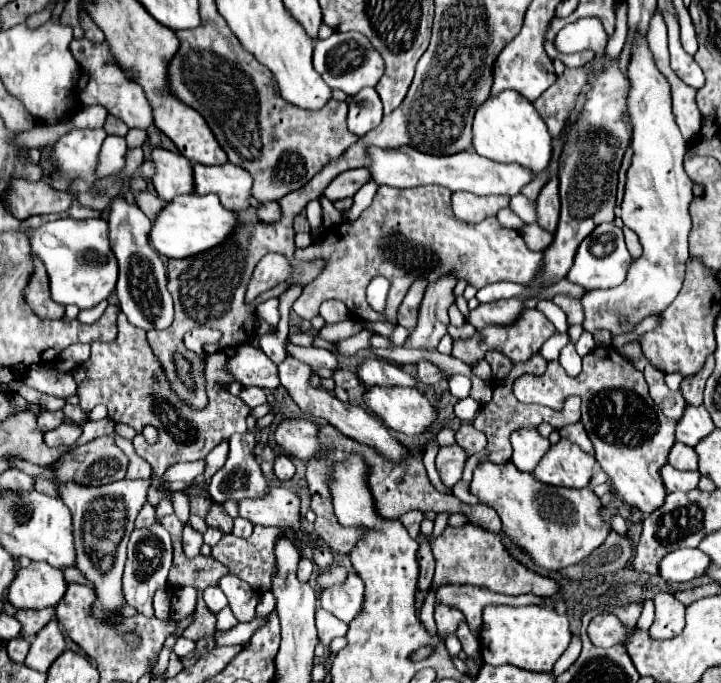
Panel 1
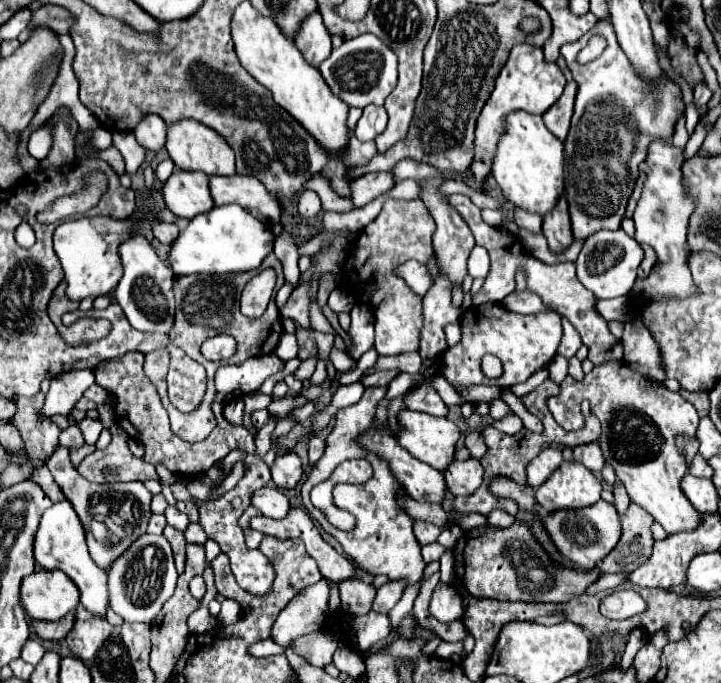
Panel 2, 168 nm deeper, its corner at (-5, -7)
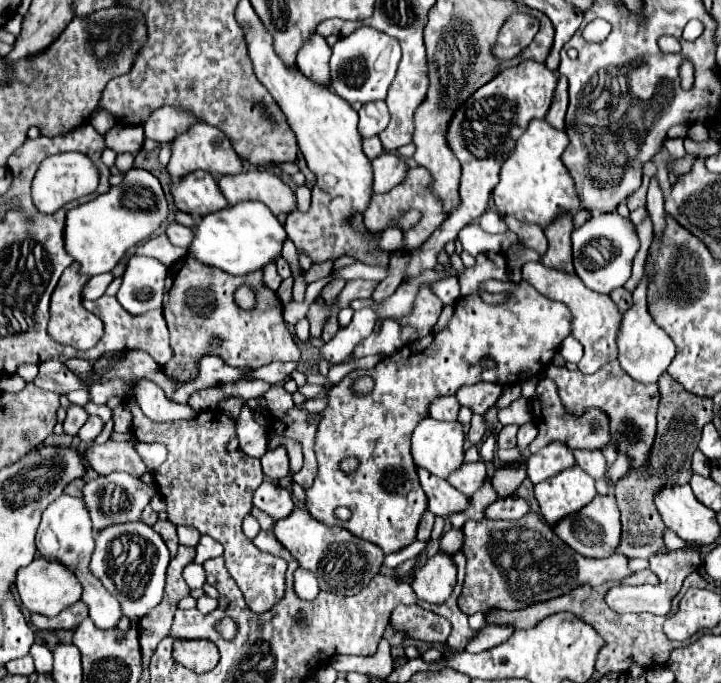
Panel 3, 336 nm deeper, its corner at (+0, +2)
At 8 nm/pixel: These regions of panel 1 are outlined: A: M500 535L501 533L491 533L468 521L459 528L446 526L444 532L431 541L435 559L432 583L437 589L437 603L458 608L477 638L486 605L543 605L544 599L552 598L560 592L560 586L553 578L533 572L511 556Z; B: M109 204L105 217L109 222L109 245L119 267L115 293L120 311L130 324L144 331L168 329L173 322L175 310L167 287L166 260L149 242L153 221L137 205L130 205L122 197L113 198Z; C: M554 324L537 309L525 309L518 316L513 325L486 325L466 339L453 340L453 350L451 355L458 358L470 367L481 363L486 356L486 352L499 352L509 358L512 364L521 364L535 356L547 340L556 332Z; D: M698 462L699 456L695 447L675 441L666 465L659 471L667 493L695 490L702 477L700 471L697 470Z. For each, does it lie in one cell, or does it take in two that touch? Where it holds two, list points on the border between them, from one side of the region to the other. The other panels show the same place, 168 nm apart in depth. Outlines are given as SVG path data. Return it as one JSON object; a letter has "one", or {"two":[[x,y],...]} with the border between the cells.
{"A":{"two":[[436,588],[446,583],[470,583],[499,593],[510,595],[532,593],[543,599]]},"B":"one","C":"one","D":{"two":[[667,463],[669,462],[678,469],[696,470]]}}

